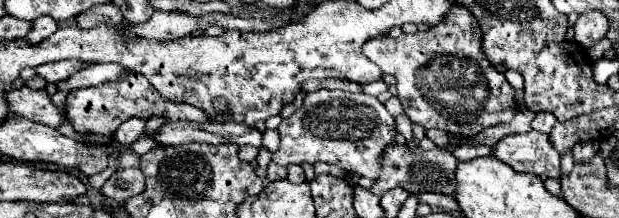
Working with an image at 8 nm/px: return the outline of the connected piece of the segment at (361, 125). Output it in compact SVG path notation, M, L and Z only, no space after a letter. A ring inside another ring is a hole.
M318 90L308 92L300 110L282 120L280 148L272 154L272 160L280 166L288 164L336 164L346 172L356 172L366 178L376 178L382 172L380 160L386 148L396 142L394 116L376 96L352 94L342 90Z

